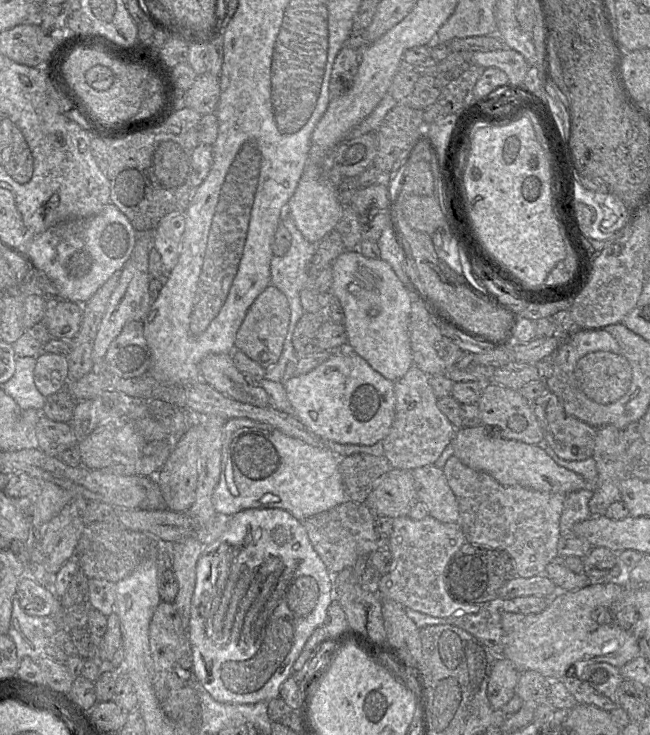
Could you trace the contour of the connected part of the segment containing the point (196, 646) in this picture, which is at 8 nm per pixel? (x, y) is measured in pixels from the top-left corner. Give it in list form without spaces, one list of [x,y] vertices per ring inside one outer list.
[[[277,508],[246,509],[230,516],[222,535],[213,543],[204,545],[196,566],[196,583],[191,600],[188,639],[192,648],[192,673],[208,693],[226,704],[254,704],[280,697],[282,683],[291,676],[294,662],[302,652],[314,630],[323,625],[330,603],[335,599],[335,585],[331,574],[315,549],[301,521],[286,510]]]

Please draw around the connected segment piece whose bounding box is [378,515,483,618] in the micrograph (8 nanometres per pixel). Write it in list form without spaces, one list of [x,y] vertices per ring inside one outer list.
[[[430,515],[419,521],[409,516],[395,518],[388,542],[395,567],[382,575],[379,596],[432,617],[448,618],[478,613],[483,604],[463,604],[454,600],[449,593],[449,562],[465,543],[467,539],[457,523],[441,523]]]

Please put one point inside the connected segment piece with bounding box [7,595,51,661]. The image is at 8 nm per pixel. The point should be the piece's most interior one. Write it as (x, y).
(26, 631)

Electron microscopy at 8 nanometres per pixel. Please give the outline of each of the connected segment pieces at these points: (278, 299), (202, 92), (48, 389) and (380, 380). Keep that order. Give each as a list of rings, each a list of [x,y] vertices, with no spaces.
[[[267,286],[249,307],[235,337],[235,349],[246,353],[264,368],[279,359],[290,323],[291,310],[287,297],[275,286]]]
[[[205,72],[197,75],[186,91],[186,106],[201,115],[215,113],[220,96],[219,77]]]
[[[43,352],[37,357],[34,368],[34,383],[45,397],[65,389],[67,376],[67,355]]]
[[[341,347],[338,350],[321,350],[321,351],[335,351],[326,361],[315,367],[311,371],[305,374],[294,375],[287,377],[284,381],[284,387],[290,404],[294,410],[294,415],[301,421],[301,423],[313,434],[320,437],[323,440],[333,441],[339,444],[352,444],[352,445],[364,445],[371,446],[379,441],[384,440],[389,434],[395,415],[395,393],[394,382],[386,379],[371,365],[353,350],[348,347]]]

